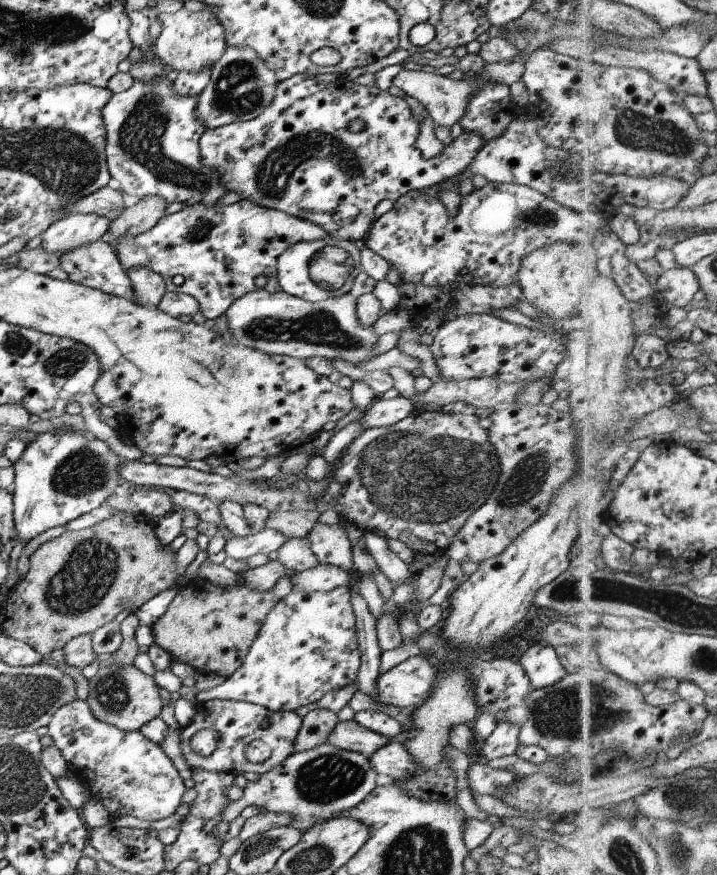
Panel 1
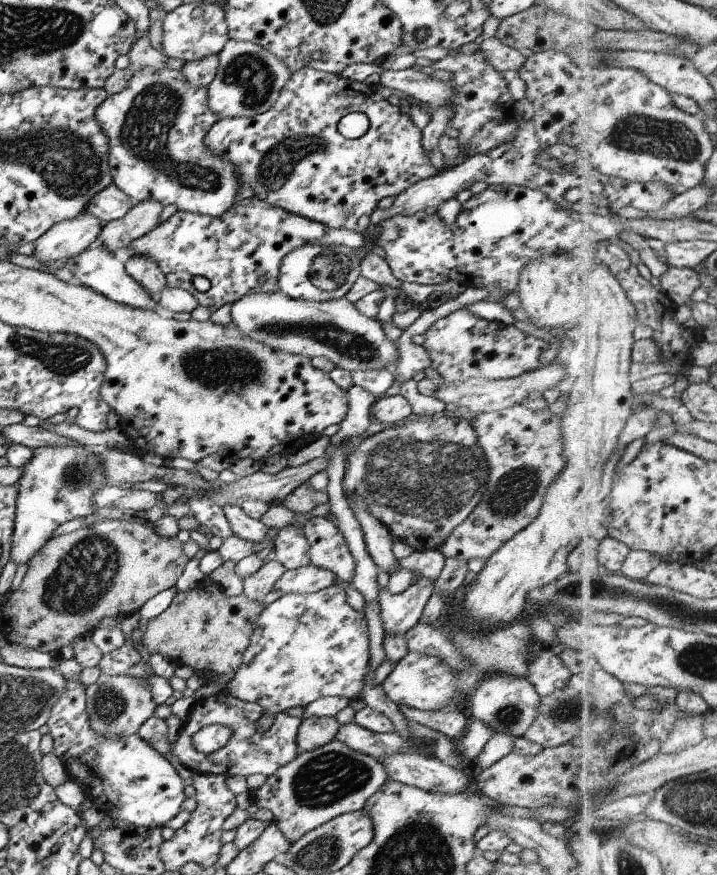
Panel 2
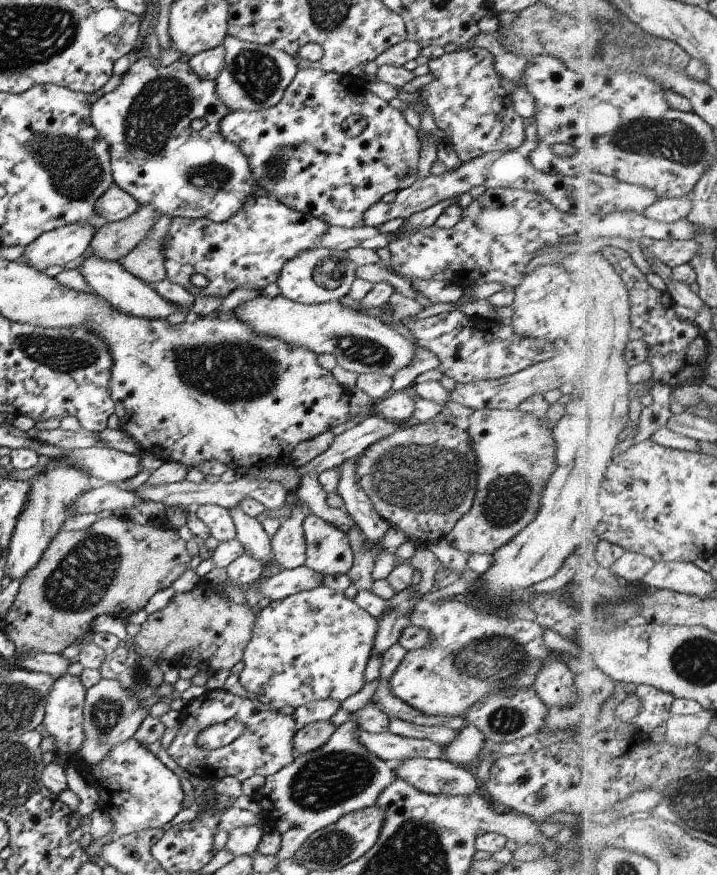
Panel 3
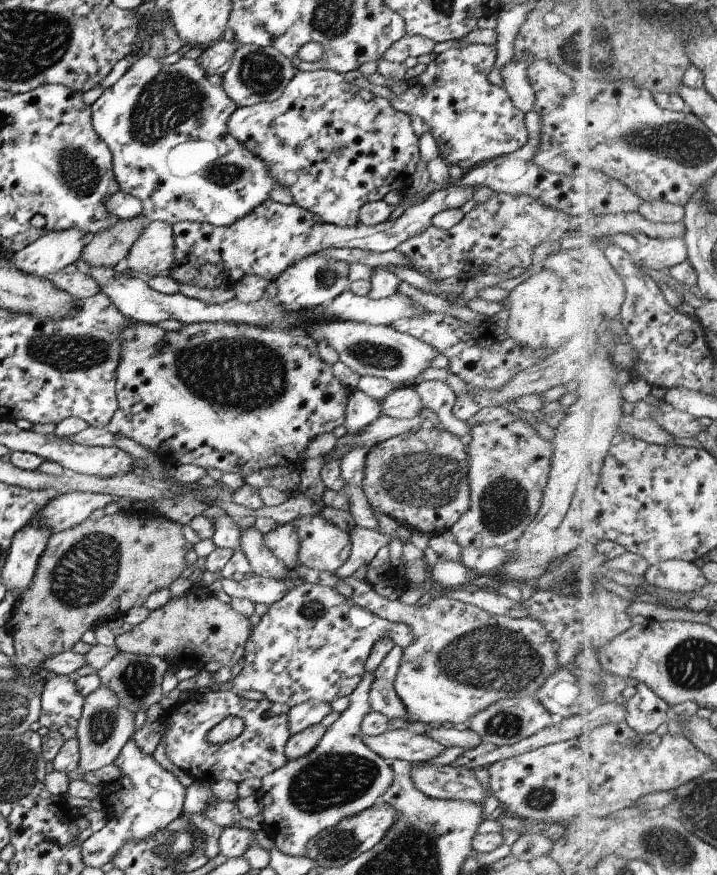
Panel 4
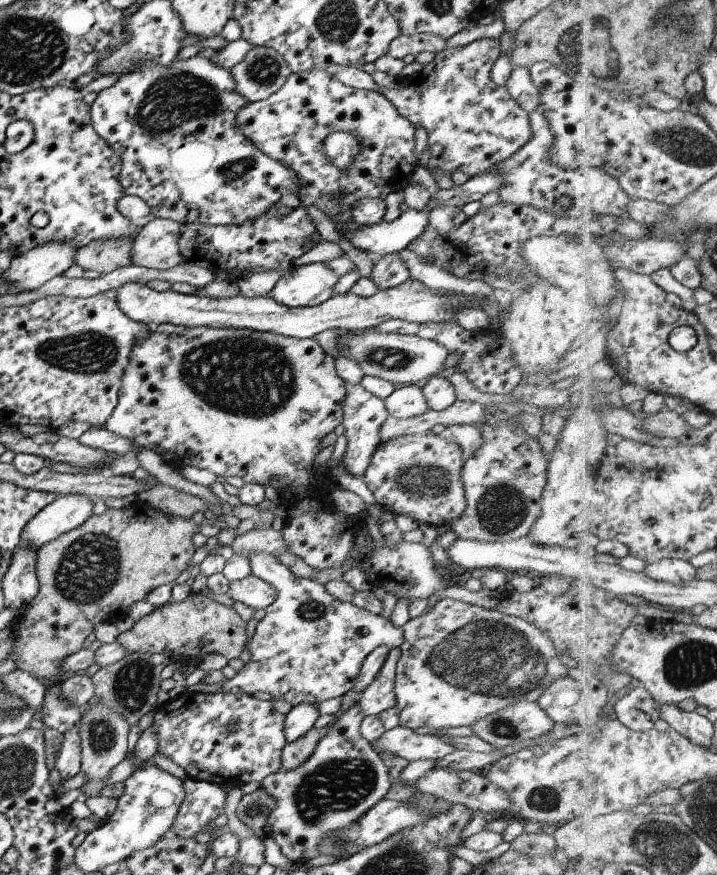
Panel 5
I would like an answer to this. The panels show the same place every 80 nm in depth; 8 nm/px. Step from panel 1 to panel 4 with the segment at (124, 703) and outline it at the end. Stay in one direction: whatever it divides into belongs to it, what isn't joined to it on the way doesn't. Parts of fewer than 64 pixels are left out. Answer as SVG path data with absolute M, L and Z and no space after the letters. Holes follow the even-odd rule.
M101 684L85 696L82 712L76 724L76 738L79 744L79 760L77 771L81 774L94 771L103 766L113 764L123 744L132 738L134 714L119 706L117 696L107 686Z

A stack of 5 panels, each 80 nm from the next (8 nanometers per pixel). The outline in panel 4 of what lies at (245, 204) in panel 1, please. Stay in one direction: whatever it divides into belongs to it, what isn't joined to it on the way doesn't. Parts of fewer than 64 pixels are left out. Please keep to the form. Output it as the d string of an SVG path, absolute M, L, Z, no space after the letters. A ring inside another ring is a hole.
M449 185L445 189L433 190L423 202L403 210L396 220L385 220L376 226L360 223L351 227L320 224L313 220L307 210L295 204L284 206L273 200L257 204L253 212L228 226L177 222L172 225L174 260L168 272L177 284L191 284L197 288L224 288L237 283L243 276L261 276L265 280L275 281L285 268L297 260L325 248L358 248L375 253L395 250L405 240L429 228L431 218L437 212L459 209L479 188L481 186Z

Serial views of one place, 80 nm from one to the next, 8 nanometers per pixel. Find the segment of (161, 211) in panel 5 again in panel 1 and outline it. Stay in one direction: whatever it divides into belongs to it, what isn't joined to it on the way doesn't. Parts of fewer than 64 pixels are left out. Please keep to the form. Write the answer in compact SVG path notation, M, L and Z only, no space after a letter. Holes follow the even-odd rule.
M173 74L154 79L149 84L134 80L131 87L111 98L101 109L101 118L105 131L104 155L110 177L119 182L119 192L142 199L144 196L160 196L165 202L183 204L202 204L217 207L215 202L227 193L220 185L218 174L201 164L199 139L205 130L194 117L197 97L180 97L172 90Z

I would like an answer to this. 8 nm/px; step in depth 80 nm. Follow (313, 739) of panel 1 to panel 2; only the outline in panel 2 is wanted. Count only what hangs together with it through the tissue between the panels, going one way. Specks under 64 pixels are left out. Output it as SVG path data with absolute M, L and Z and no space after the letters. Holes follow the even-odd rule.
M334 717L331 718L305 718L300 722L296 735L298 753L319 748L334 740L340 725Z

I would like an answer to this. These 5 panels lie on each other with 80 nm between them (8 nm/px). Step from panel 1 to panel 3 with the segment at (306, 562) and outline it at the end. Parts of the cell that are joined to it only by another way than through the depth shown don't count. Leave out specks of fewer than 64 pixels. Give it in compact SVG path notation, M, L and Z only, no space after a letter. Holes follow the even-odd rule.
M287 494L284 505L296 505L291 515L280 522L275 534L269 539L272 557L280 569L295 569L304 565L305 544L301 522L310 514L309 508L297 500L295 494Z

